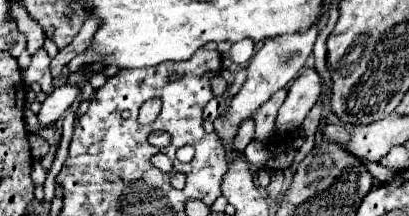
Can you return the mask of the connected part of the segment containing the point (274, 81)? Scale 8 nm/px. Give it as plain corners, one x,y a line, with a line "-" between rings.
317,23
311,25
305,33
293,33
293,35
279,35
279,37
273,37
273,39
267,39
263,43
263,47
251,57
249,61
249,69
247,69
247,81
243,83
243,89
233,97
231,105
229,105
229,111
225,115
225,119
215,119
215,131
217,135
223,139
223,141
229,141
237,135
237,129
239,125
251,117
257,107
261,103
265,103
275,91
279,91
281,87
289,85
303,69
307,57
313,53
313,45
315,45
315,39
317,39
317,33
319,33
319,27

